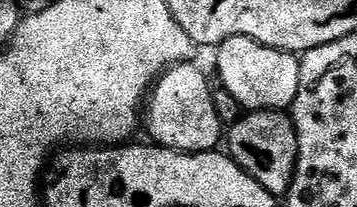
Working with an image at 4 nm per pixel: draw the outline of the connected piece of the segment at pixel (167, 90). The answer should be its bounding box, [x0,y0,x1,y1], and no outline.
[146,62,222,152]

